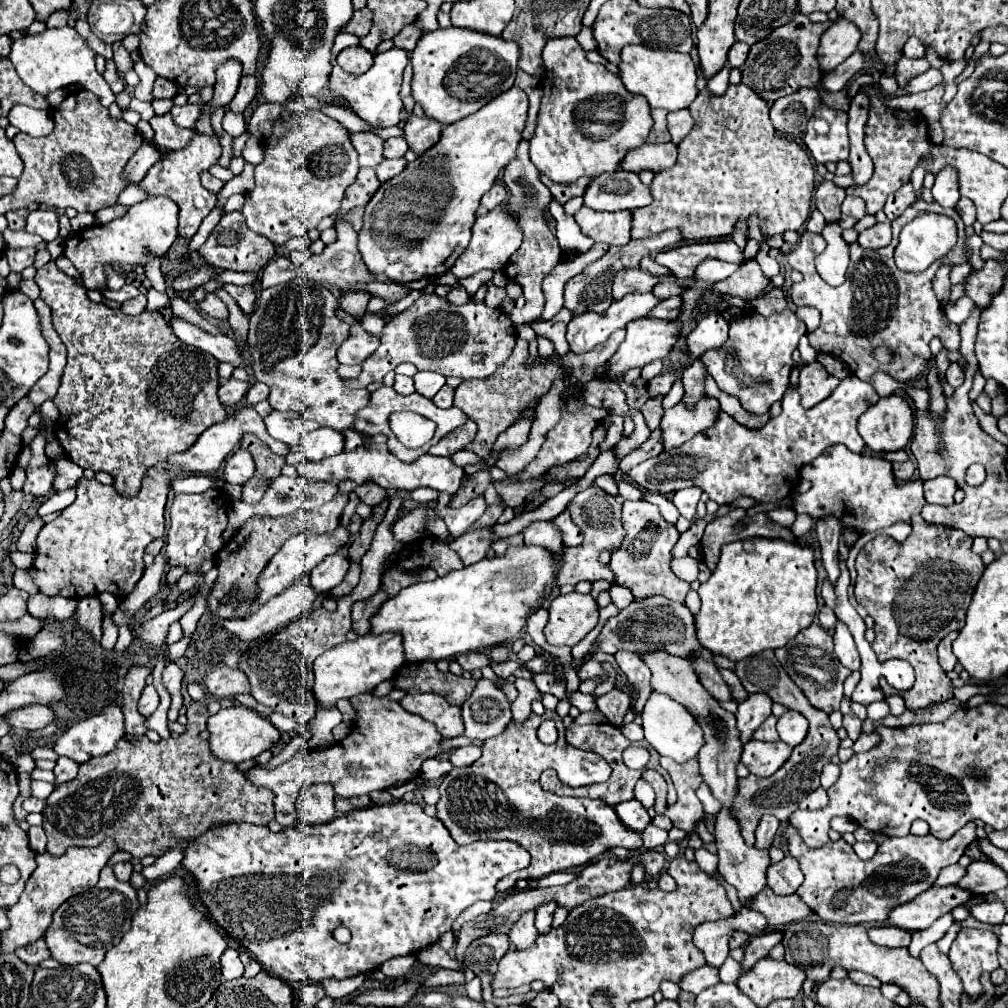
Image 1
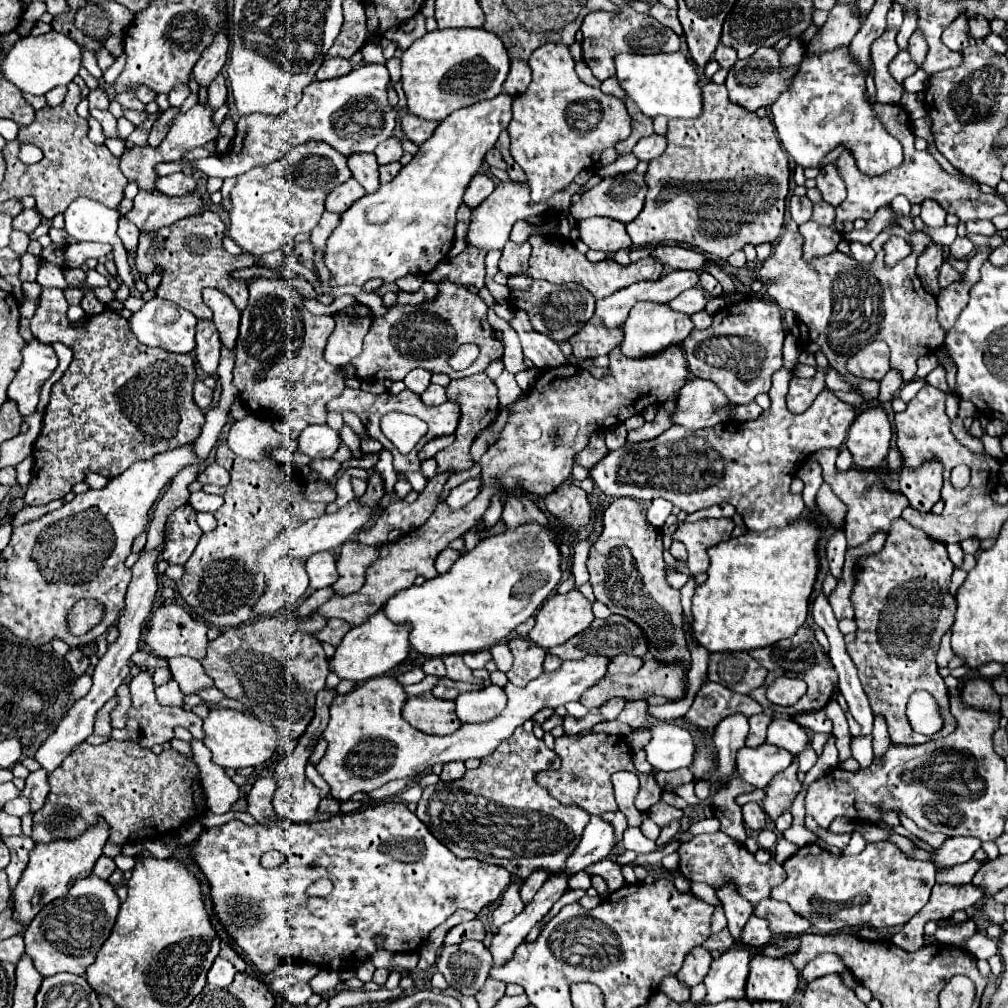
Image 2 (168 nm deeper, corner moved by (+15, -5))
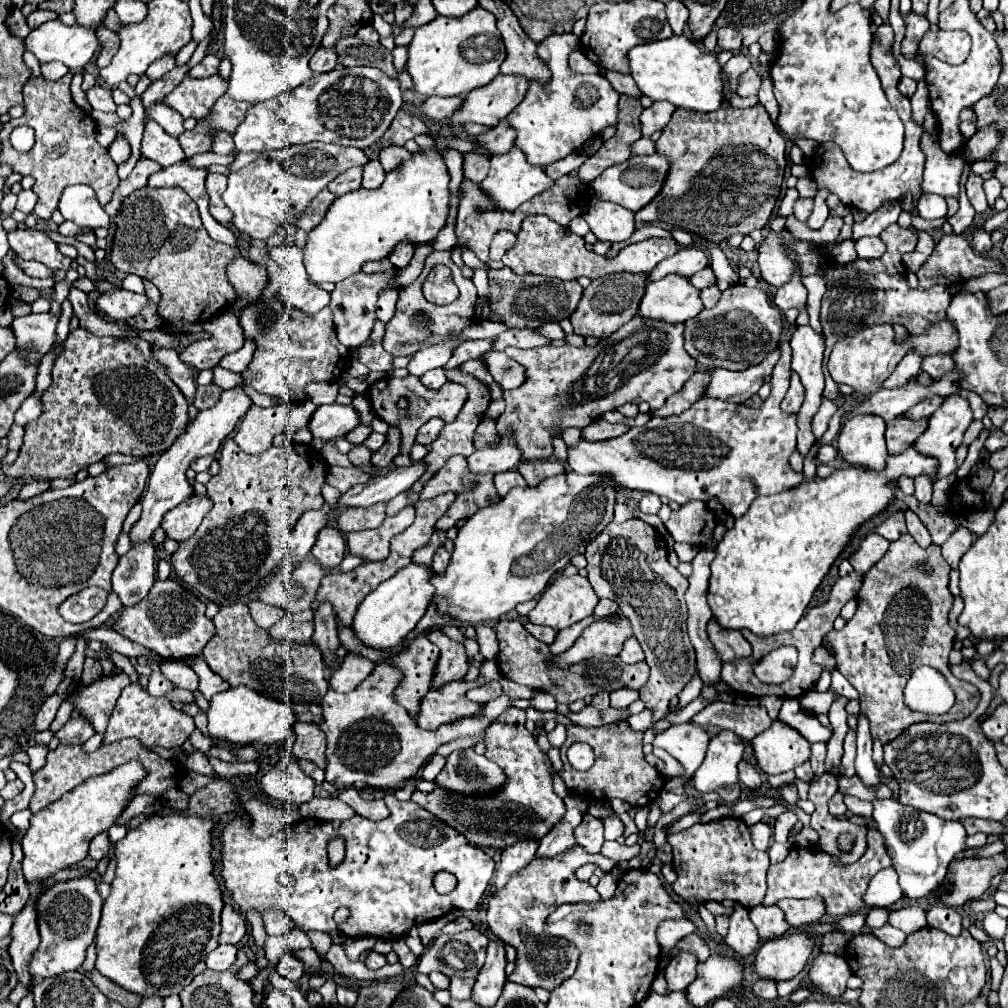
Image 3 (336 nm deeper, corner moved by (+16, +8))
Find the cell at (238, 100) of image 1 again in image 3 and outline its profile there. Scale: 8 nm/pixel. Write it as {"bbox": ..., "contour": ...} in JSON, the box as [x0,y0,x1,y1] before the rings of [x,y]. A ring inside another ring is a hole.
{"bbox":[190,55,220,77],"contour":[[[206,55],[194,69],[190,69],[190,77],[212,77],[218,73],[218,67],[220,67],[220,59],[216,55]]]}

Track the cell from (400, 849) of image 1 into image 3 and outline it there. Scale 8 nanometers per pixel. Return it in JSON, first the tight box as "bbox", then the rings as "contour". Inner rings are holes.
{"bbox":[220,793,496,941],"contour":[[[392,793],[386,795],[386,805],[390,815],[382,821],[370,821],[362,815],[354,815],[342,821],[338,827],[332,821],[316,821],[302,819],[268,839],[258,839],[252,833],[252,821],[244,815],[236,815],[230,819],[220,833],[220,861],[222,861],[222,879],[234,901],[234,905],[242,911],[258,911],[260,915],[272,909],[278,909],[292,917],[294,927],[308,931],[332,933],[340,931],[344,937],[360,939],[360,937],[380,937],[386,941],[396,941],[408,935],[408,931],[426,921],[434,921],[454,909],[474,909],[480,903],[482,893],[486,891],[496,861],[484,849],[470,847],[470,843],[450,829],[446,823],[436,821],[432,813],[420,809],[414,801],[400,801]],[[342,837],[346,841],[346,857],[338,867],[328,867],[328,843],[332,839]],[[438,871],[450,871],[458,879],[458,887],[448,895],[438,895],[432,879]],[[338,907],[348,907],[350,917],[346,923],[338,925],[334,921],[334,911]]]}

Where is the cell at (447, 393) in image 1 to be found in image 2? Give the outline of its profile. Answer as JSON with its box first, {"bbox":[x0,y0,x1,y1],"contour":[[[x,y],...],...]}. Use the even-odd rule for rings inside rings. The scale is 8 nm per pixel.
{"bbox":[421,384,447,406],"contour":[[[431,384],[431,386],[421,394],[421,400],[423,400],[425,406],[439,406],[439,404],[443,404],[443,402],[447,400],[445,388]]]}

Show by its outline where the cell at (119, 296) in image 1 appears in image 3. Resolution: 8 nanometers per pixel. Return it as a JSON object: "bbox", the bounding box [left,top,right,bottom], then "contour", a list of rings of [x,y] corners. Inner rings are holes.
{"bbox":[8,229,72,271],"contour":[[[18,229],[14,233],[8,233],[8,243],[18,253],[20,259],[40,261],[52,271],[66,269],[72,263],[72,259],[62,255],[56,243],[52,243],[48,235],[38,229]]]}

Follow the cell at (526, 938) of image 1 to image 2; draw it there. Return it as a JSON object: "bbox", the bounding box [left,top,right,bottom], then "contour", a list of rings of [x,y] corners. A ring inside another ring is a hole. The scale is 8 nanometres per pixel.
{"bbox":[493,880,525,928],"contour":[[[513,880],[511,886],[507,886],[507,890],[503,892],[501,896],[501,904],[499,908],[493,912],[493,924],[499,928],[501,924],[513,920],[523,908],[525,904],[521,902],[521,896],[519,896],[519,888],[521,888],[521,880]]]}

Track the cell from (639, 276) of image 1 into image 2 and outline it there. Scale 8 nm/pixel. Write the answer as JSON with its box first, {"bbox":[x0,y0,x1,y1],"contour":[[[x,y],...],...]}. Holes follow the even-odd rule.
{"bbox":[527,236,663,298],"contour":[[[529,236],[529,244],[533,246],[531,258],[529,258],[529,270],[527,276],[535,280],[547,280],[553,284],[563,284],[563,282],[577,282],[585,286],[595,298],[607,298],[609,294],[627,288],[635,282],[643,280],[657,280],[663,272],[663,264],[657,258],[643,258],[637,262],[631,262],[629,266],[621,266],[613,260],[603,260],[603,262],[589,262],[585,254],[581,254],[575,244],[563,236]]]}

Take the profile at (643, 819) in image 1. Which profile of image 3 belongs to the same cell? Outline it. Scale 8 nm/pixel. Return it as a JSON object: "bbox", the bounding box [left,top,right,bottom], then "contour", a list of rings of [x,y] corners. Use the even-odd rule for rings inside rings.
{"bbox":[472,939,506,1007],"contour":[[[492,939],[486,949],[486,963],[478,973],[476,985],[472,989],[472,999],[480,1007],[492,1007],[506,983],[506,951],[504,941]]]}

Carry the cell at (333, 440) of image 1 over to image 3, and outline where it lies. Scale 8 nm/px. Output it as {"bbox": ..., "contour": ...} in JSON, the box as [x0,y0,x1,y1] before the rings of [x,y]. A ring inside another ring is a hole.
{"bbox":[308,405,360,441],"contour":[[[320,405],[308,421],[308,429],[314,439],[334,441],[338,437],[346,437],[360,423],[358,413],[352,405]]]}

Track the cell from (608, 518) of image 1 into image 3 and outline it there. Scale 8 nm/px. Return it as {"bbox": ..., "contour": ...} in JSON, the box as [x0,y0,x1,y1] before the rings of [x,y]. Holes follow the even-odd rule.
{"bbox":[518,461,566,487],"contour":[[[520,461],[518,471],[526,479],[526,483],[534,487],[552,475],[566,473],[566,467],[560,461]]]}

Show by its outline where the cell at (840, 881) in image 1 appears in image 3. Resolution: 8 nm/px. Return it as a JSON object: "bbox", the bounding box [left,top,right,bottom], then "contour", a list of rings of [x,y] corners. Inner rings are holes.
{"bbox":[762,829,892,919],"contour":[[[868,829],[866,839],[868,839],[866,853],[852,865],[842,865],[840,861],[832,859],[830,853],[820,851],[816,845],[808,845],[808,847],[794,845],[782,863],[770,865],[770,869],[768,869],[768,891],[766,891],[766,897],[762,903],[774,905],[778,899],[784,899],[784,897],[794,897],[794,899],[820,897],[826,905],[826,915],[830,915],[834,919],[866,909],[866,903],[862,897],[868,889],[870,879],[880,869],[892,867],[892,861],[888,857],[888,851],[884,845],[884,835],[878,829]]]}

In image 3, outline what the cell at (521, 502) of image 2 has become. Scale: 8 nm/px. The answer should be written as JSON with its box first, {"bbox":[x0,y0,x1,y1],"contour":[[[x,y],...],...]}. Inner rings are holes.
{"bbox":[494,471,528,497],"contour":[[[506,471],[506,473],[494,475],[494,485],[496,485],[500,497],[506,497],[506,493],[514,487],[528,487],[524,477],[520,477],[518,471]]]}

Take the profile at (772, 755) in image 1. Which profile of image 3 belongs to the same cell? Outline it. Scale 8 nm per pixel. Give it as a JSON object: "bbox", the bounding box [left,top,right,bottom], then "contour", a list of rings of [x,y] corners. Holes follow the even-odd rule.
{"bbox":[750,721,810,773],"contour":[[[774,721],[770,729],[750,741],[756,765],[762,773],[784,773],[796,769],[810,757],[810,743],[792,727]]]}

